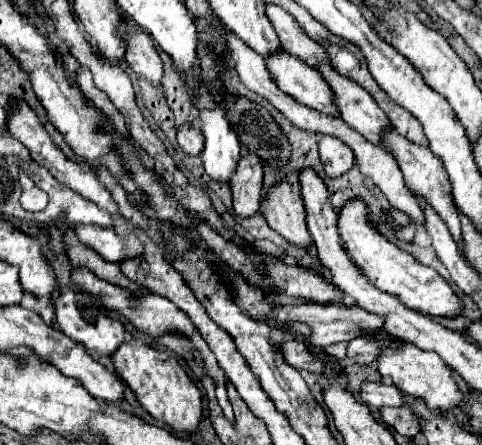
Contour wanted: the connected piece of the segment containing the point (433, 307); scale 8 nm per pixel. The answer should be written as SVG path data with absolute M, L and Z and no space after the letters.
M349 204L345 212L339 212L337 222L339 236L343 238L351 260L363 270L369 280L373 280L379 290L397 296L407 308L417 310L425 316L455 318L463 312L463 302L455 296L445 278L441 278L433 268L419 264L411 254L399 250L385 236L373 230L371 224L365 222L365 204Z

